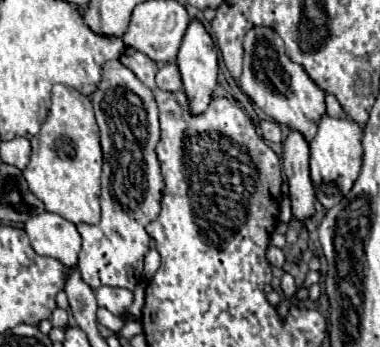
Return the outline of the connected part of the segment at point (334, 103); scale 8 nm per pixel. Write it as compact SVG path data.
M327 95L327 97L325 97L325 103L327 103L327 115L329 115L329 117L337 117L337 119L339 119L339 117L341 117L341 119L345 117L339 101L337 101L333 95Z

